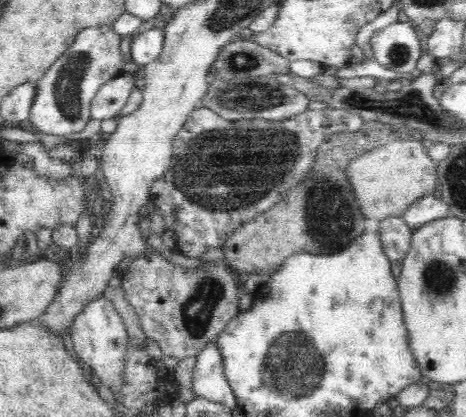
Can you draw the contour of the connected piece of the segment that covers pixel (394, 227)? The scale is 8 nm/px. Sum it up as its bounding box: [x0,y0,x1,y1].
[373,216,413,263]

